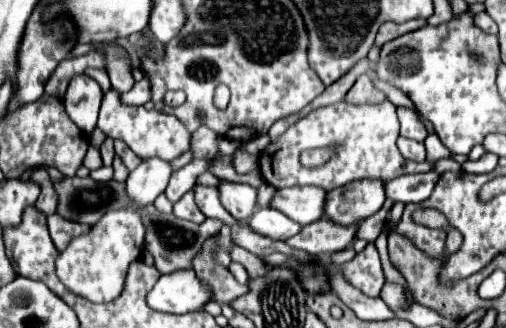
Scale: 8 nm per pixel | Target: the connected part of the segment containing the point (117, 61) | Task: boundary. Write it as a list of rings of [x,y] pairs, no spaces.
[[[106,42],[106,44],[78,44],[76,50],[72,50],[72,56],[82,56],[88,54],[92,50],[100,50],[104,54],[106,60],[106,72],[110,76],[112,88],[116,92],[128,92],[134,86],[134,78],[132,78],[132,56],[128,54],[128,50],[124,46],[120,46],[118,42]]]

